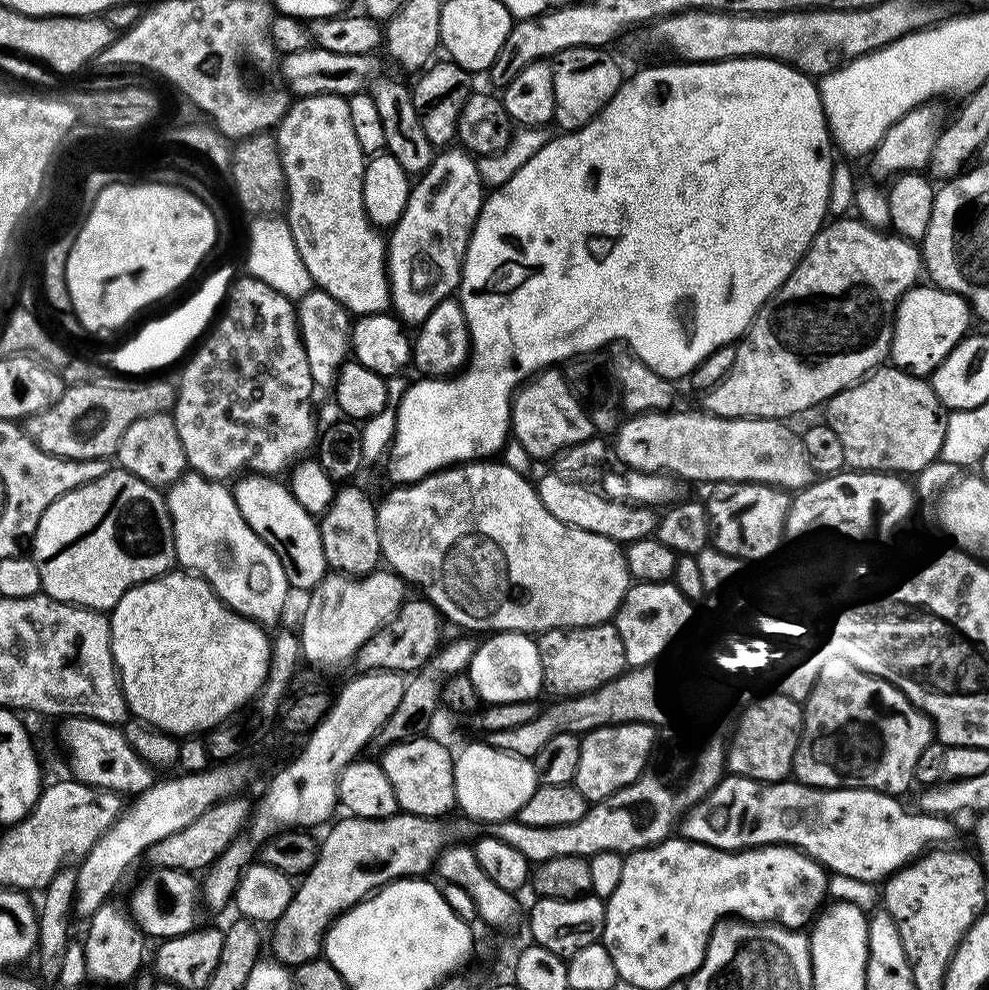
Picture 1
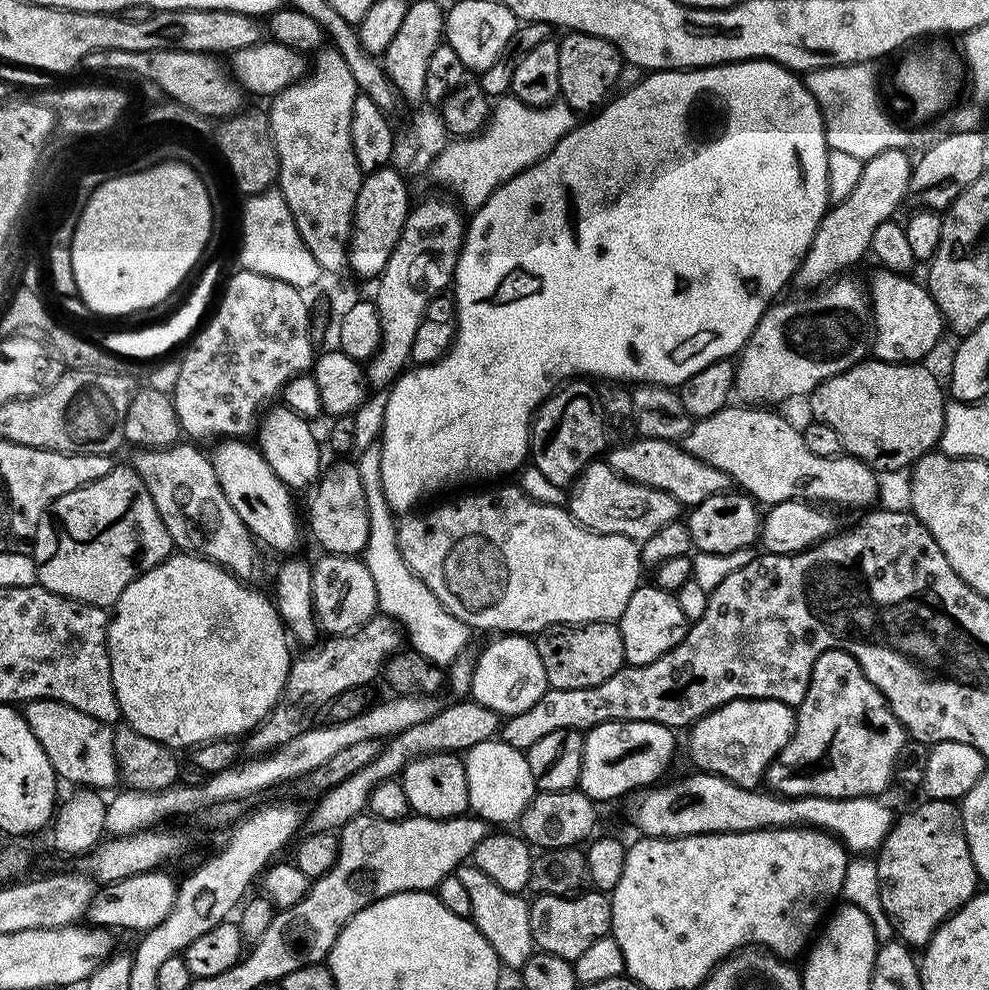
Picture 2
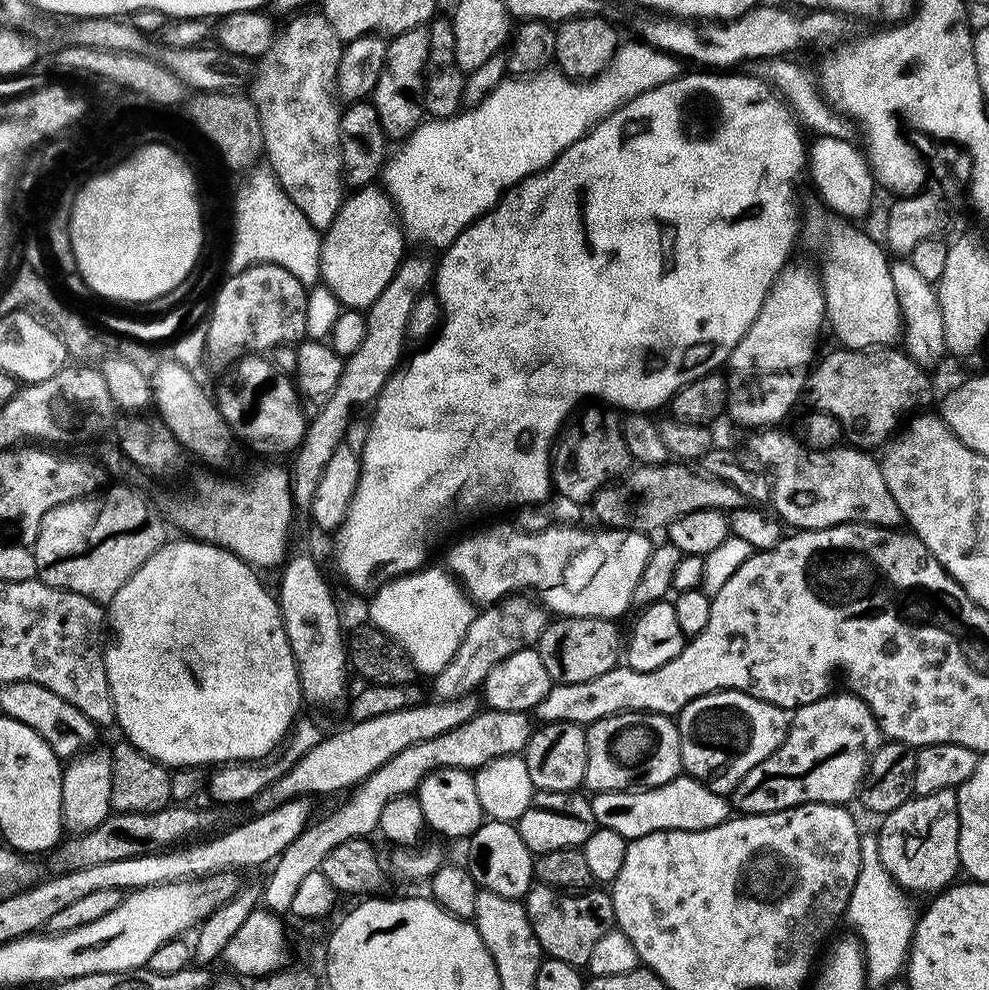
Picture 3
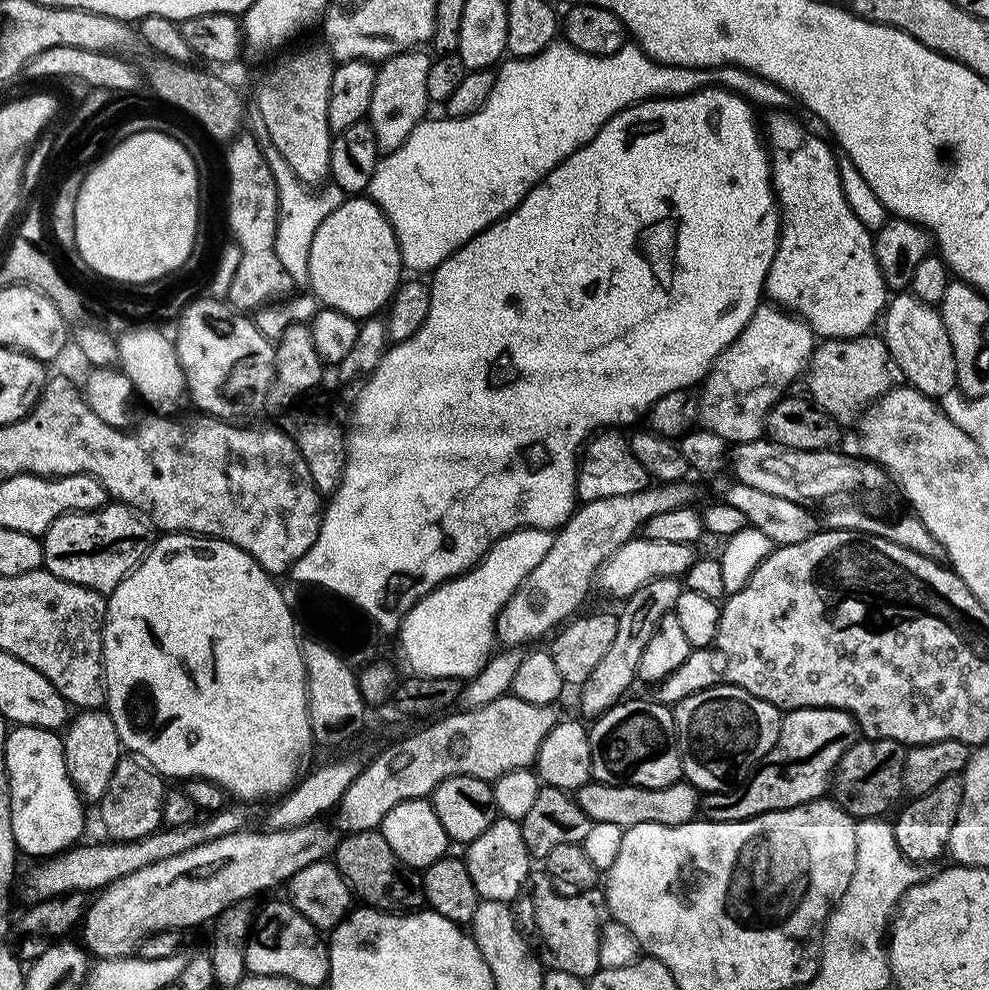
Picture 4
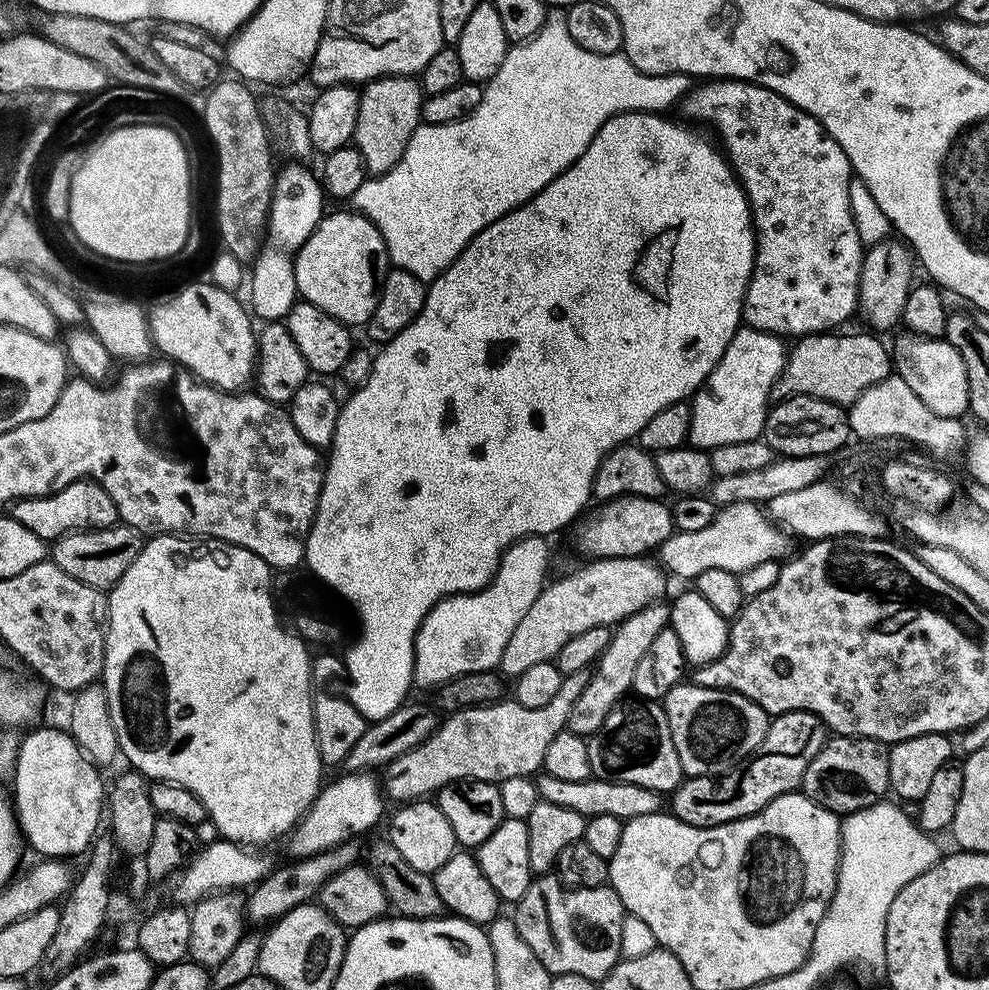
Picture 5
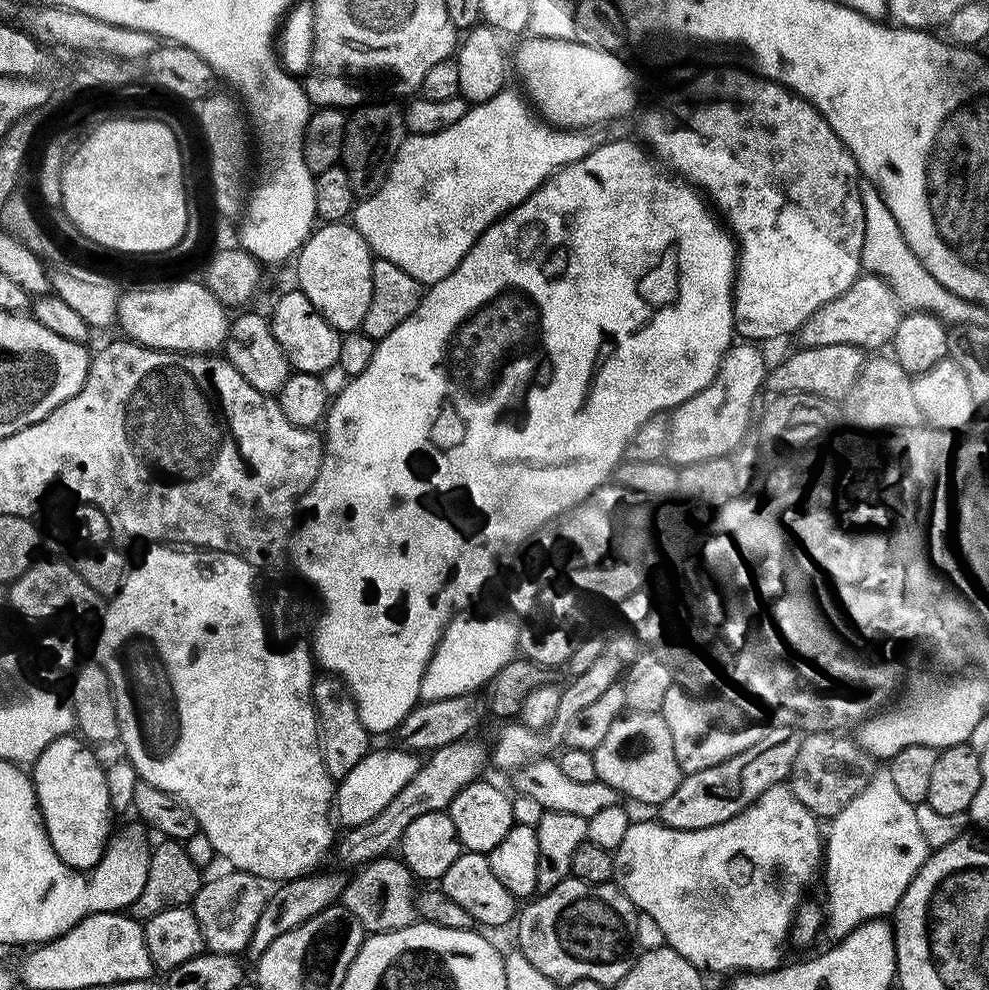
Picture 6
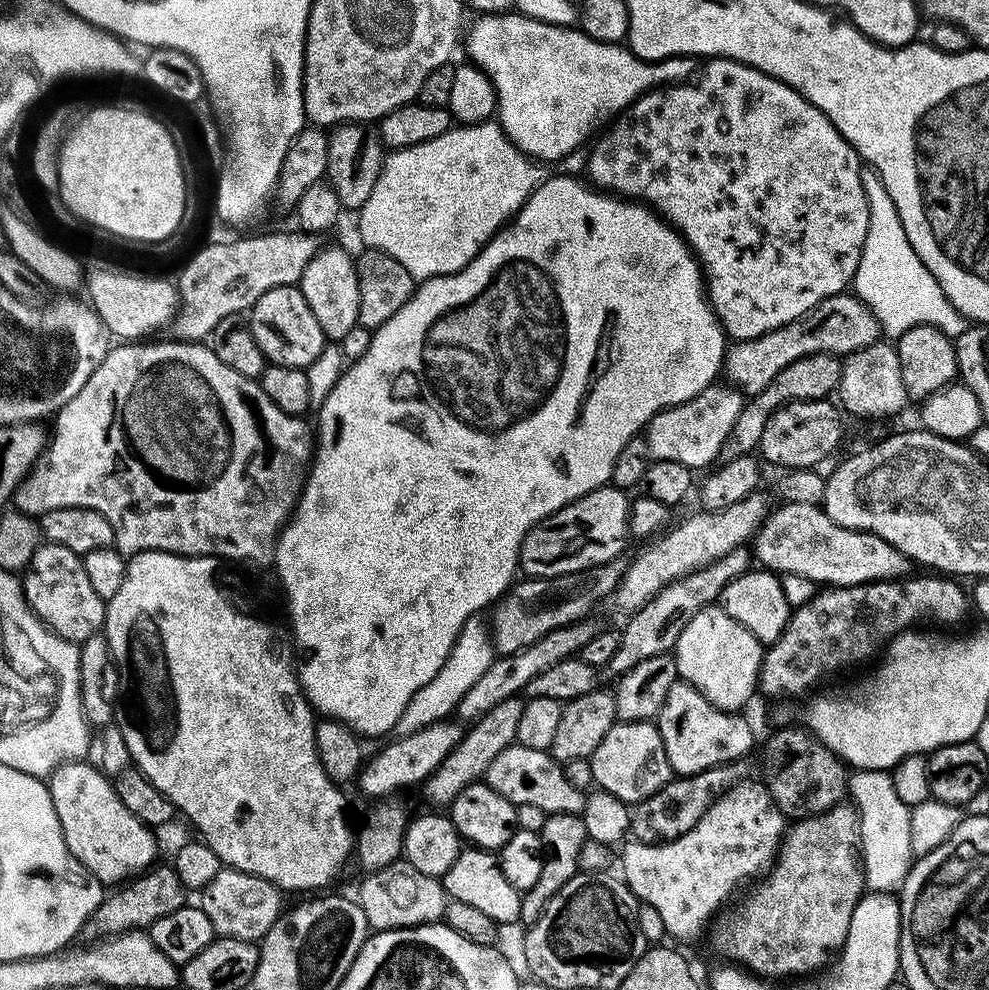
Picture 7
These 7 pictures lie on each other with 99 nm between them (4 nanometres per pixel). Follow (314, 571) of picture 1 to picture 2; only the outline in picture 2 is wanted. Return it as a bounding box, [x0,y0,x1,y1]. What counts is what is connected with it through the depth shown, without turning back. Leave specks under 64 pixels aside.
[210,438,300,553]

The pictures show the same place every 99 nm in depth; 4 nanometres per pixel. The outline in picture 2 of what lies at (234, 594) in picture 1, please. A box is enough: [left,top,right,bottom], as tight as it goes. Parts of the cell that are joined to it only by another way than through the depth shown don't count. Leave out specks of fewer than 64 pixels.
[130,442,257,582]

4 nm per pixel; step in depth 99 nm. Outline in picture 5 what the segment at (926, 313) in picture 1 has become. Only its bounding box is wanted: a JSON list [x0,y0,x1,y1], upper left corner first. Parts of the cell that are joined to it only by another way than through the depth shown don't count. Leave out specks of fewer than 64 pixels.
[682,78,865,338]

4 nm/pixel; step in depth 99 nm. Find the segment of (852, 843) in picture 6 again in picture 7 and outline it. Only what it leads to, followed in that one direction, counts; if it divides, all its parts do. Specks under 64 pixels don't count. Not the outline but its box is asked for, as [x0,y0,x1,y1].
[848,770,914,892]

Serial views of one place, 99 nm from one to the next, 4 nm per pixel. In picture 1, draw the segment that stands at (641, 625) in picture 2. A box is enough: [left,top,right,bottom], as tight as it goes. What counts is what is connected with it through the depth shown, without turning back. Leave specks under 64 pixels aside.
[614,583,694,668]

